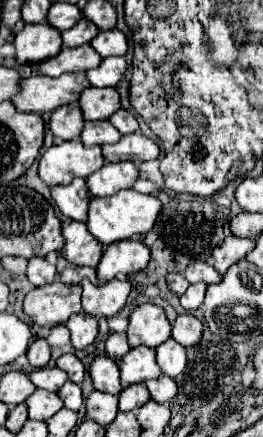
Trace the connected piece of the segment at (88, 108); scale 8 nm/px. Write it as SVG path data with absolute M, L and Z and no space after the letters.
M90 86L80 94L78 104L84 120L108 120L120 108L120 96L114 88Z

